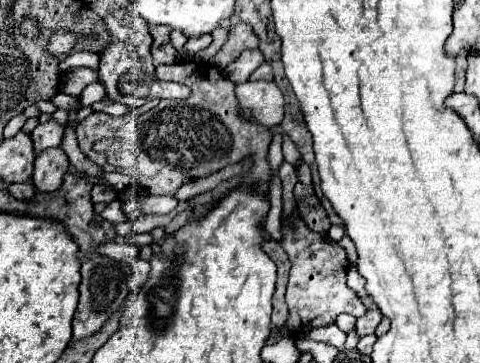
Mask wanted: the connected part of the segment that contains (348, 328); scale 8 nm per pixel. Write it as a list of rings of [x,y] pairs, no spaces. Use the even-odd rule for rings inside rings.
[[[340,314],[340,316],[336,318],[336,326],[338,326],[340,330],[344,330],[344,332],[354,332],[354,330],[356,330],[356,318],[350,316],[350,314]]]

